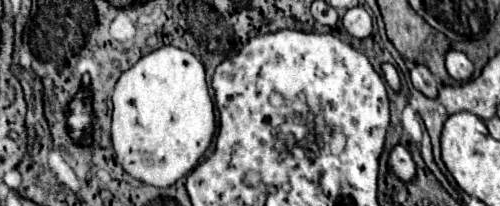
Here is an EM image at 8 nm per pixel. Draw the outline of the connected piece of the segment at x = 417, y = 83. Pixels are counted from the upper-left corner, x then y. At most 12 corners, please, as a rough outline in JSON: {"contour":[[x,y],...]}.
{"contour":[[426,66],[410,72],[414,88],[428,98],[438,96],[438,82]]}

